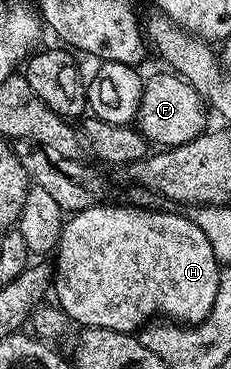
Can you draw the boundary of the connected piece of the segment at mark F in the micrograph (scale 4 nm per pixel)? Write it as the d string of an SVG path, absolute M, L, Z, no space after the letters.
M154 74L145 79L142 95L140 96L140 108L136 119L136 129L146 137L147 143L158 148L169 148L188 144L196 136L200 136L207 129L207 107L202 97L177 74Z

